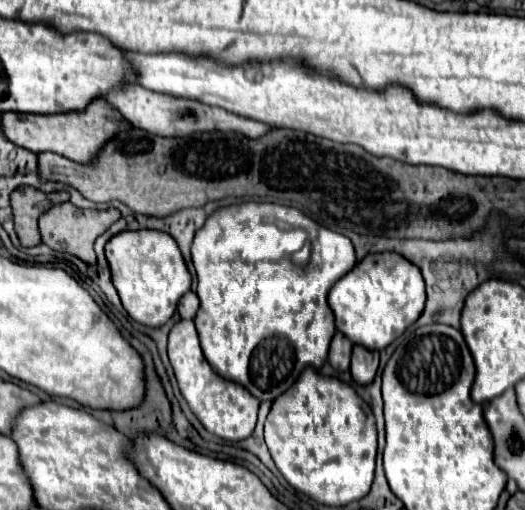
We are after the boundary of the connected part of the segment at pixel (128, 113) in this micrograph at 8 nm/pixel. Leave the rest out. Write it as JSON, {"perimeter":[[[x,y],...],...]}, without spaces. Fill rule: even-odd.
{"perimeter":[[[123,86],[119,90],[113,90],[107,96],[107,102],[113,104],[115,108],[119,108],[123,112],[123,116],[141,130],[153,132],[157,136],[193,136],[195,132],[213,132],[213,130],[233,130],[233,132],[241,132],[247,138],[257,138],[263,136],[265,132],[269,132],[273,126],[269,124],[261,124],[257,120],[249,120],[237,114],[231,114],[223,108],[215,108],[215,106],[207,106],[201,104],[197,100],[187,100],[187,98],[175,98],[169,94],[159,94],[159,92],[151,92],[145,90],[141,86]]]}

